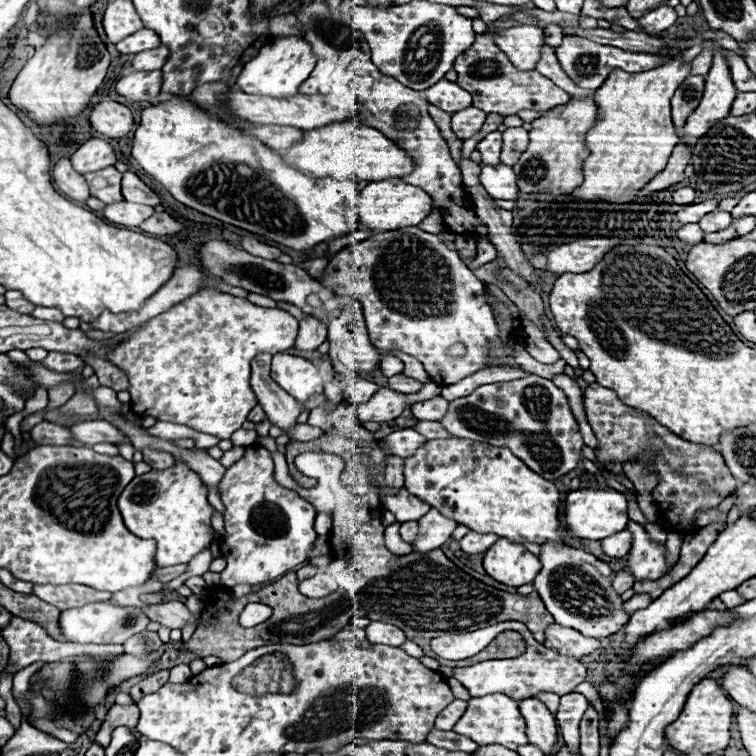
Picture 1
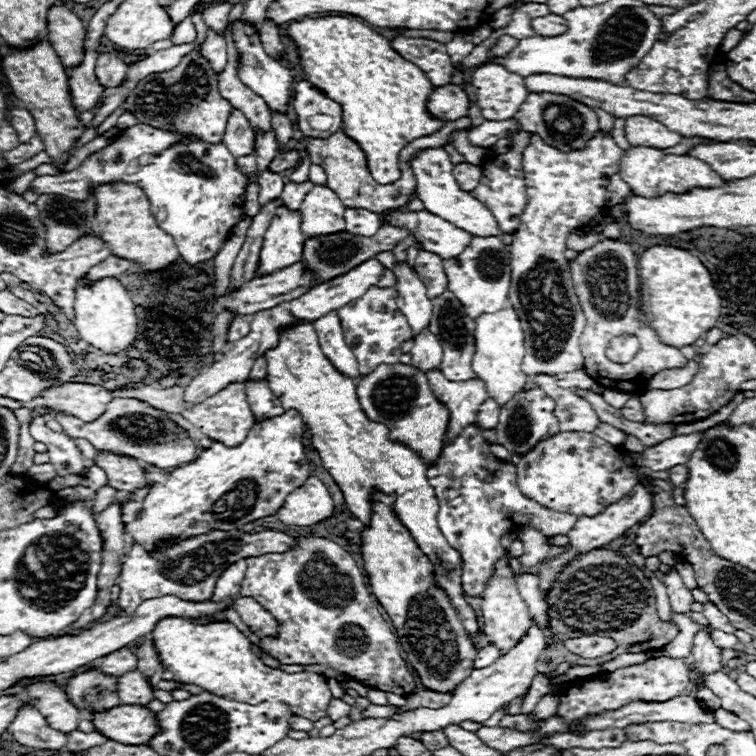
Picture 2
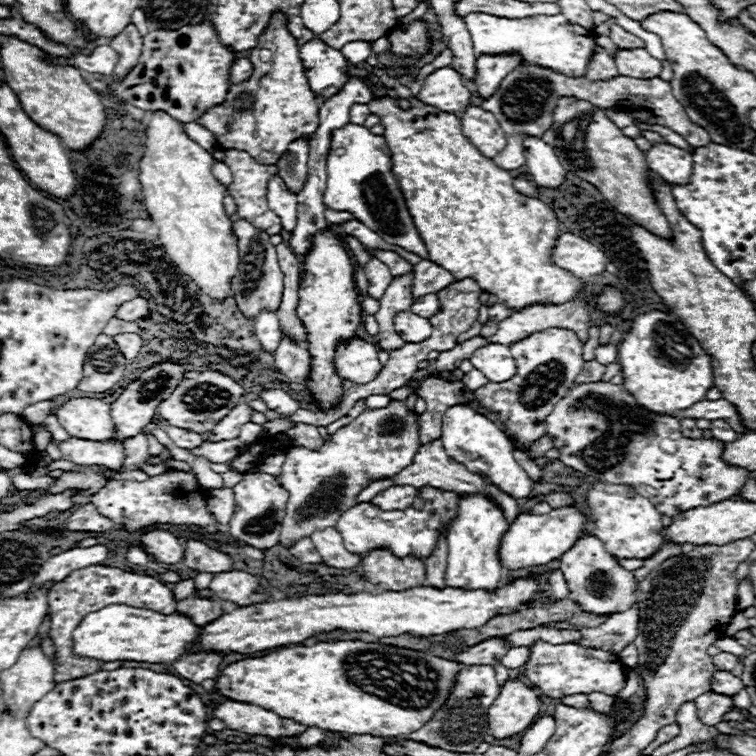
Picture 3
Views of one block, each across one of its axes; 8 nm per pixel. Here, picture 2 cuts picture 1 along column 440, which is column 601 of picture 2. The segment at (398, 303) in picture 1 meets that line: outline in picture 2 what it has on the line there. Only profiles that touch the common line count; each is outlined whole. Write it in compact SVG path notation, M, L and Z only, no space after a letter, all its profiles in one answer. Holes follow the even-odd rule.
M600 240L596 246L582 250L576 260L570 262L574 290L578 294L580 306L586 314L586 330L582 332L580 346L584 354L584 370L592 376L600 386L624 390L624 392L638 392L640 388L646 390L648 380L670 368L682 368L688 360L682 356L680 350L666 346L658 340L654 330L644 322L644 314L640 312L640 278L638 278L638 264L636 254L632 252L628 242L618 240ZM620 334L634 334L640 340L640 350L632 358L630 364L614 364L606 358L606 346L614 336Z

